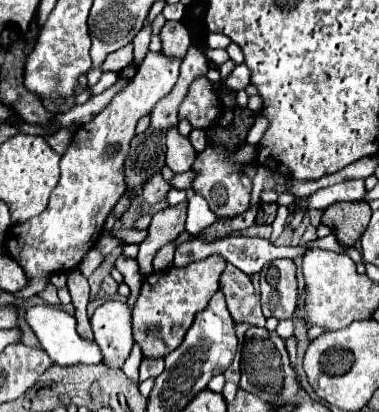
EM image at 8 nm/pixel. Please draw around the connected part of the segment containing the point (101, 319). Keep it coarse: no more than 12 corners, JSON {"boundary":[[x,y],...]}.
{"boundary":[[108,300],[92,316],[102,364],[122,368],[132,350],[132,312]]}

